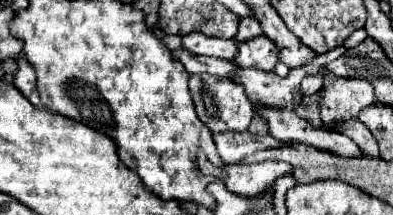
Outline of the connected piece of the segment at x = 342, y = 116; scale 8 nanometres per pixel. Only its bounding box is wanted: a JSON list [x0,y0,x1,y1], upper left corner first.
[321,71,375,131]

